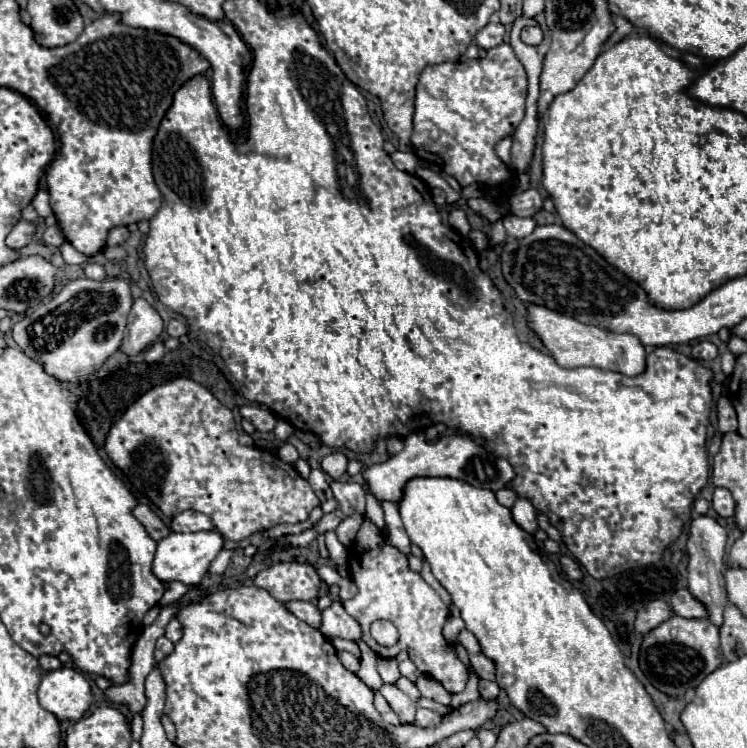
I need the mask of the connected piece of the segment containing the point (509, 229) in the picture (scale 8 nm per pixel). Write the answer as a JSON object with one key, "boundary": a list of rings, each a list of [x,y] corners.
{"boundary":[[[505,216],[505,232],[509,238],[525,238],[535,230],[537,222],[533,218],[519,218],[519,216]]]}

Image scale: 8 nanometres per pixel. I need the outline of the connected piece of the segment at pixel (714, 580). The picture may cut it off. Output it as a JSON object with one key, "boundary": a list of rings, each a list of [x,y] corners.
{"boundary":[[[697,516],[697,518],[691,520],[689,536],[687,536],[689,592],[709,608],[709,618],[717,626],[721,626],[723,608],[727,604],[727,592],[725,592],[725,580],[723,580],[725,544],[727,544],[727,532],[715,518],[711,518],[711,516]]]}

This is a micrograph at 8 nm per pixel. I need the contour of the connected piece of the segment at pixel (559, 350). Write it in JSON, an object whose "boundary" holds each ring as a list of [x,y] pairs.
{"boundary":[[[529,304],[527,312],[529,312],[527,318],[529,328],[533,328],[533,332],[541,338],[545,348],[555,358],[555,362],[563,368],[593,366],[601,370],[615,370],[625,376],[637,376],[645,370],[645,348],[633,334],[613,334],[605,328],[581,324],[571,316],[553,312],[537,304]]]}

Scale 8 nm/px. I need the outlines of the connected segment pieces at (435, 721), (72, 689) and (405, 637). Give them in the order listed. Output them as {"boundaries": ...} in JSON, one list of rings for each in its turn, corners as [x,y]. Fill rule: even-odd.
{"boundaries":[[[[419,708],[417,718],[415,718],[415,726],[419,726],[419,728],[435,728],[435,726],[441,724],[441,720],[443,720],[443,714],[427,710],[427,708]]],[[[61,666],[57,670],[43,672],[39,704],[59,720],[79,720],[89,708],[91,698],[89,682],[79,670]]],[[[365,520],[361,524],[353,548],[349,548],[349,574],[359,592],[355,598],[343,602],[343,608],[361,624],[365,642],[383,658],[395,658],[401,650],[407,650],[409,658],[421,674],[435,678],[451,694],[463,692],[469,680],[469,670],[461,664],[441,634],[443,624],[449,616],[447,606],[441,602],[435,590],[409,568],[407,556],[399,548],[391,546],[385,540],[383,530],[371,520]],[[375,620],[389,620],[395,624],[399,630],[399,642],[395,646],[383,648],[373,640],[369,626]]]]}

